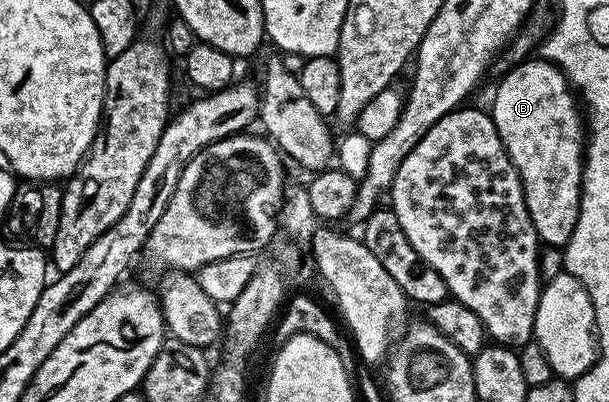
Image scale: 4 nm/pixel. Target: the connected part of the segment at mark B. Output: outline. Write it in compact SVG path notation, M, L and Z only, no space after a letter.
M529 57L513 65L513 68L502 77L501 84L493 95L491 114L509 159L521 175L521 187L525 190L527 209L531 213L531 221L537 230L538 240L545 247L564 249L575 233L581 208L581 174L585 168L583 111L579 106L578 96L571 90L569 80L553 63L546 63L540 57Z

